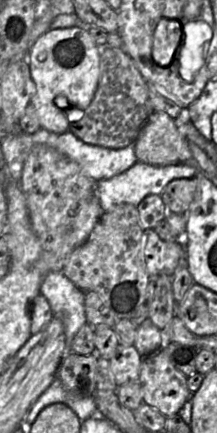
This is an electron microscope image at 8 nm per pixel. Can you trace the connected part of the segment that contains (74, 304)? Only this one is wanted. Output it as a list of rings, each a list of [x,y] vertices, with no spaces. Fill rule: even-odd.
[[[49,272],[41,283],[41,293],[50,303],[54,317],[60,319],[65,330],[65,356],[71,352],[72,341],[86,323],[85,292],[62,272]]]

